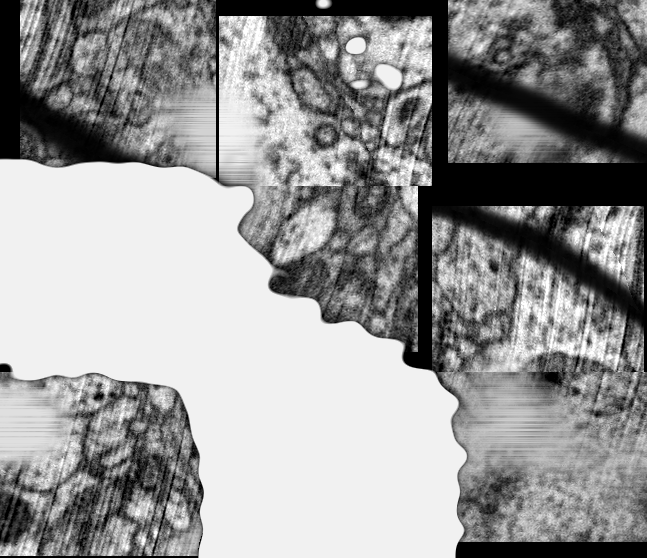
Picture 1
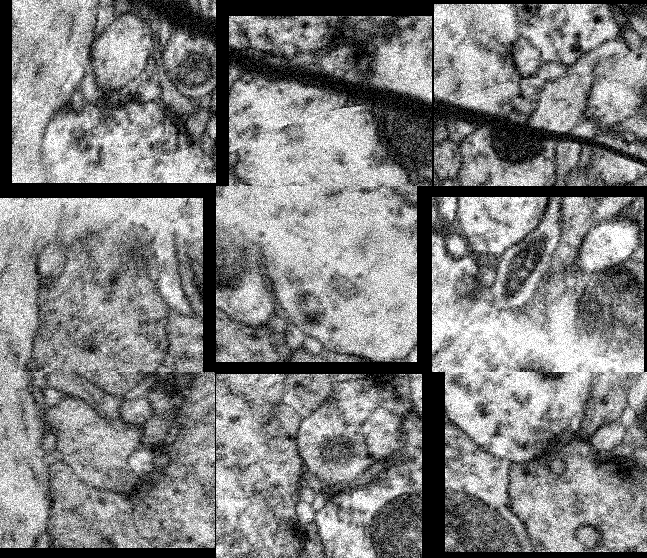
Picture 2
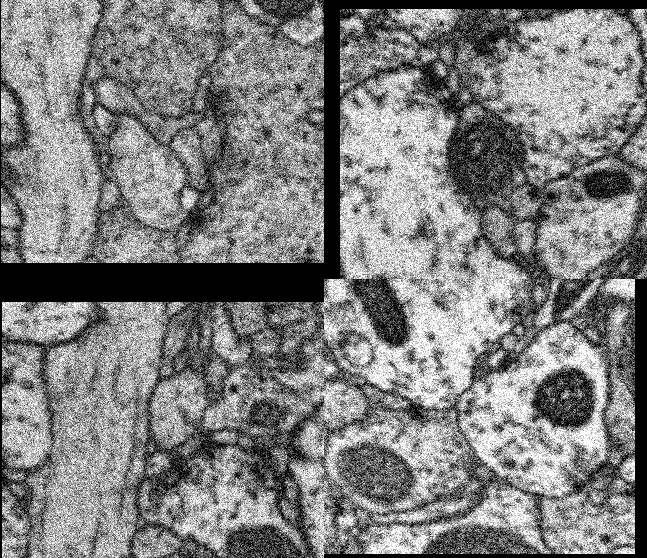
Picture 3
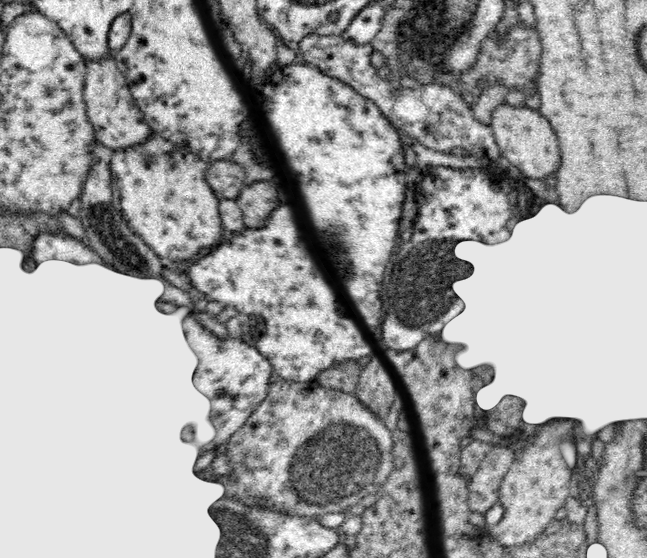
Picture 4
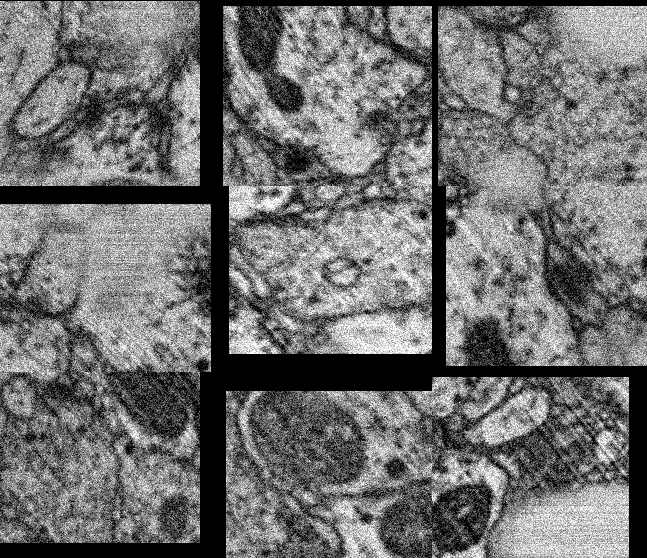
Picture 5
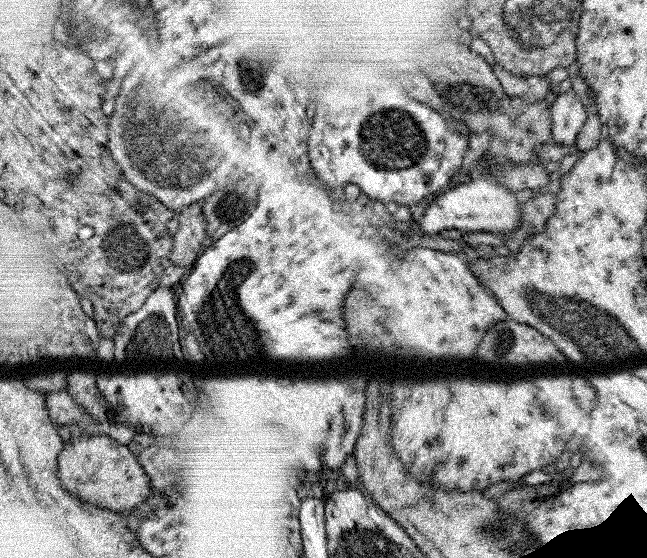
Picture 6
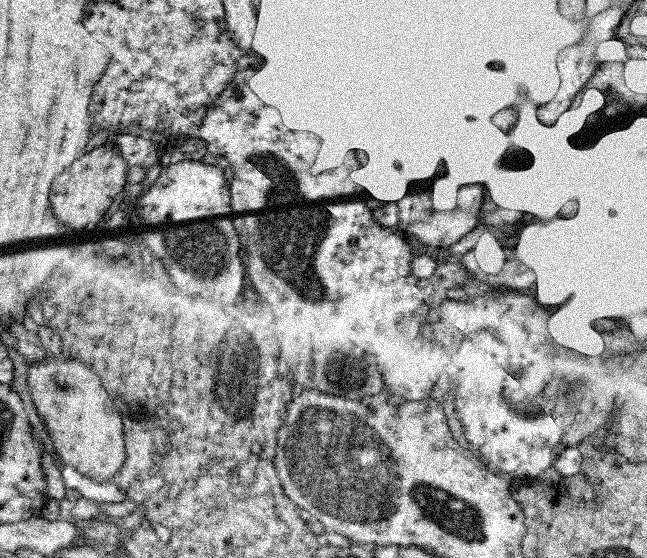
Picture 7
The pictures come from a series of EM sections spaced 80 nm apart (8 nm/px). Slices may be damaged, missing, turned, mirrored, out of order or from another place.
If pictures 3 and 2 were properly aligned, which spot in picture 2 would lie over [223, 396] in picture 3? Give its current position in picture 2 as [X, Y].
[159, 53]

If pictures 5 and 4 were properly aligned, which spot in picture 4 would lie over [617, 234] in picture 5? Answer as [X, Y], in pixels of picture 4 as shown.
[215, 103]

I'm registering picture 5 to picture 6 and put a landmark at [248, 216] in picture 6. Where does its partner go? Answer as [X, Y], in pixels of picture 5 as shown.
[310, 148]

